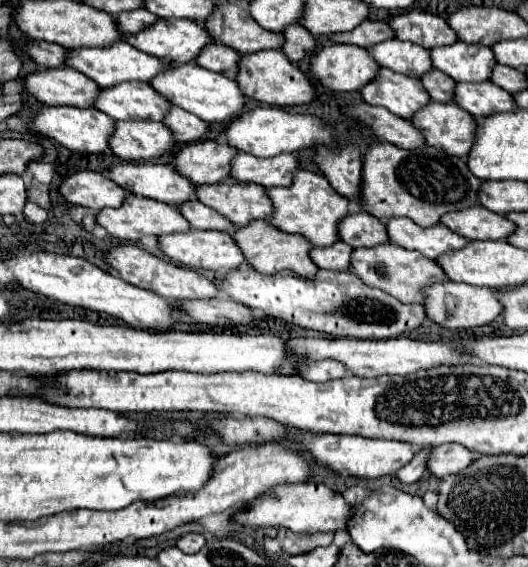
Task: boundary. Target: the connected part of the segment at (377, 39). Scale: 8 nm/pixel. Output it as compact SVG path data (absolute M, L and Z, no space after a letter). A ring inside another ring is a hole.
M362 21L348 33L336 33L330 35L330 41L334 43L352 43L358 47L372 47L376 43L382 43L386 39L392 39L394 33L384 21Z

